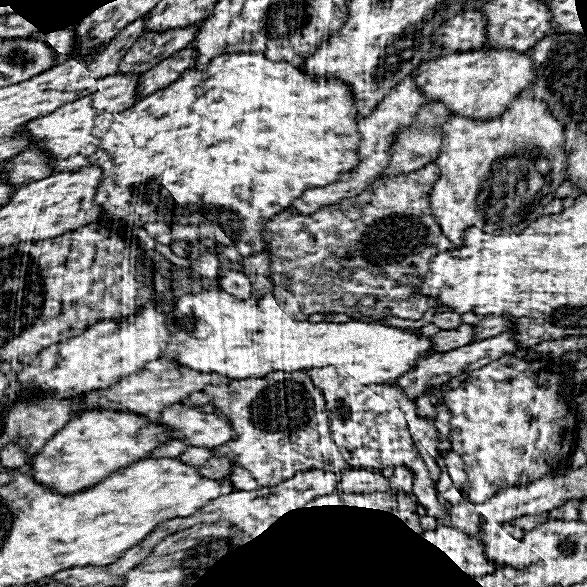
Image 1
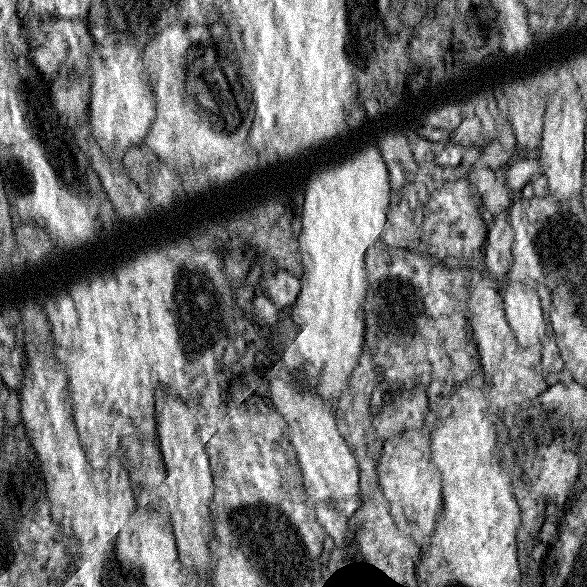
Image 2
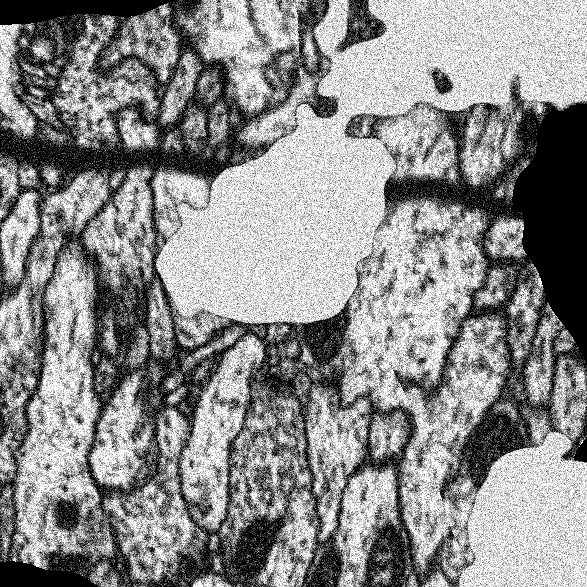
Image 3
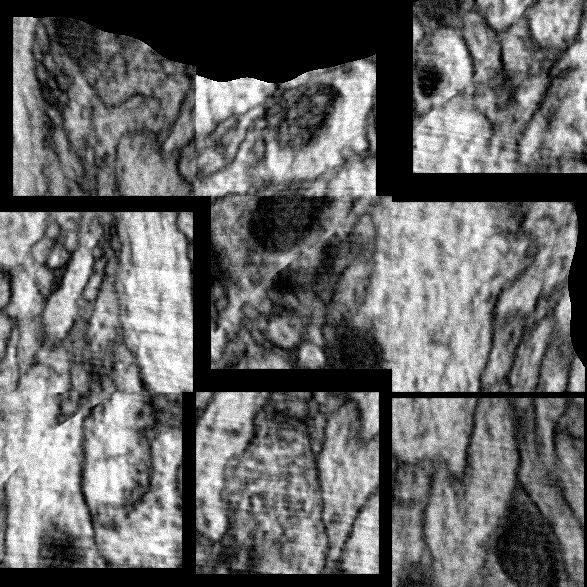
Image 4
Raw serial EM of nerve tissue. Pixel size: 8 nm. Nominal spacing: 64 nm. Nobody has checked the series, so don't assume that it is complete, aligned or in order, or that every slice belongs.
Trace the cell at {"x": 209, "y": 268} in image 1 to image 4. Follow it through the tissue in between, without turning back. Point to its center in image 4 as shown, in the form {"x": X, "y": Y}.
{"x": 312, "y": 357}

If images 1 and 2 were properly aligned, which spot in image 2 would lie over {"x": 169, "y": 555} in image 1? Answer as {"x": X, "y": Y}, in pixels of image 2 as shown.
{"x": 527, "y": 464}

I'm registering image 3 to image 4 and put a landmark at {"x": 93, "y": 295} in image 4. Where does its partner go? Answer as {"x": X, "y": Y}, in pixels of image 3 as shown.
{"x": 120, "y": 183}

